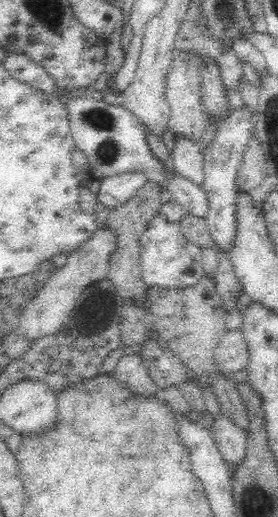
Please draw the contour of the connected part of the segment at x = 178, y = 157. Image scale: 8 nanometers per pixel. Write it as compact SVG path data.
M175 134L174 139L175 147L172 157L175 171L196 185L202 186L204 181L204 144L200 140L191 140L183 134Z

